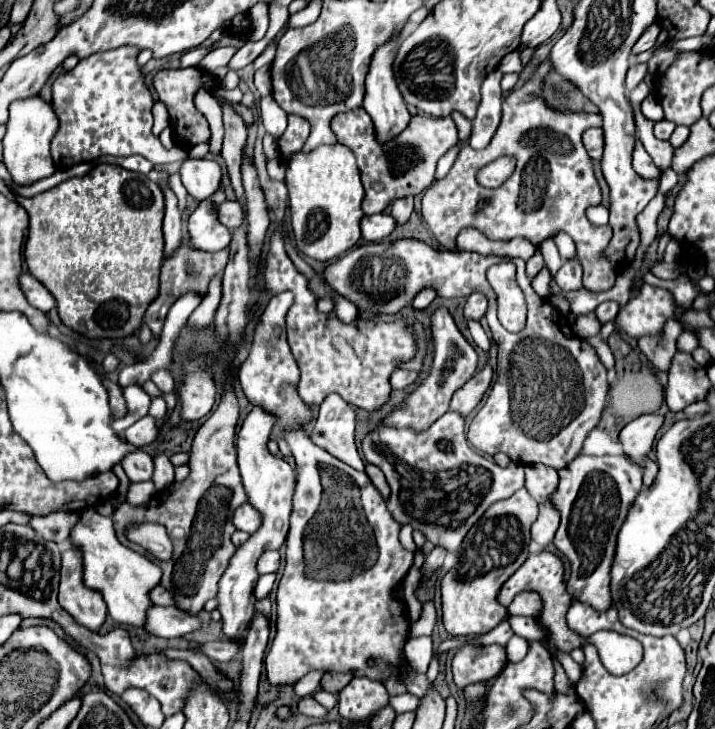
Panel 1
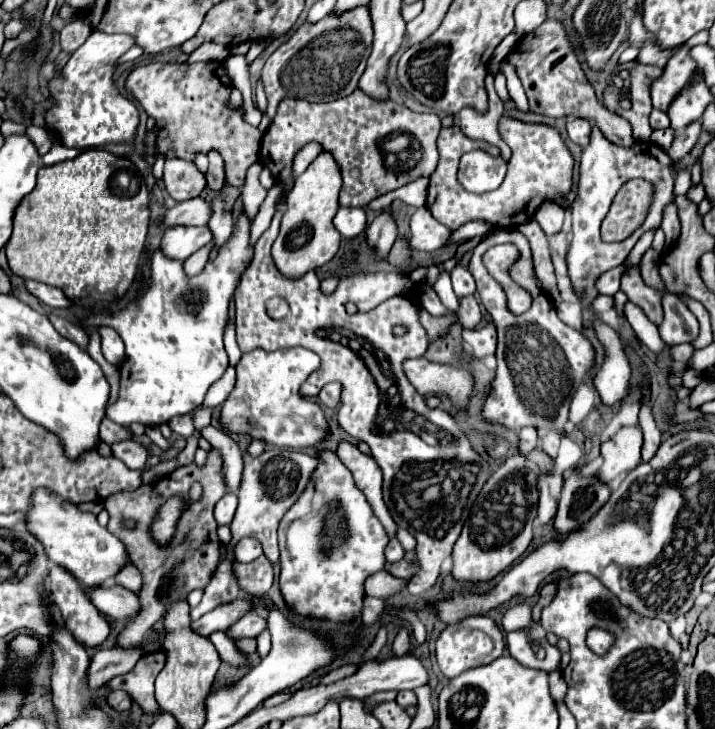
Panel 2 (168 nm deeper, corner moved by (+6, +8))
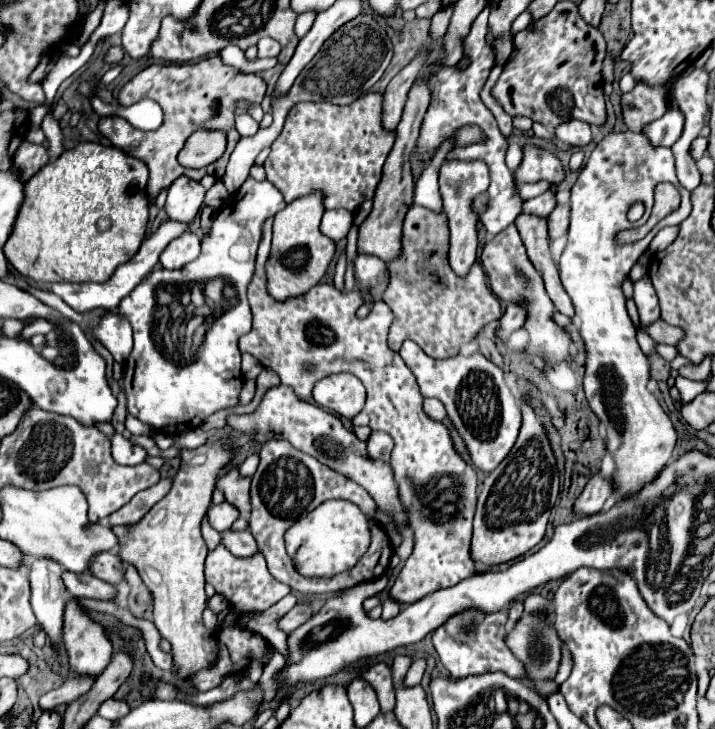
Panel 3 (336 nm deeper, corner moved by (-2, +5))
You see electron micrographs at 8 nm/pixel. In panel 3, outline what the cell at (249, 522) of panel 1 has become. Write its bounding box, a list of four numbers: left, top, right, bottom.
[206,502,238,532]

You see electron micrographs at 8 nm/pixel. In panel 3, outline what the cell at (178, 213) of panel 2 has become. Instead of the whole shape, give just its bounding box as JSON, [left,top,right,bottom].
[50,220,188,312]

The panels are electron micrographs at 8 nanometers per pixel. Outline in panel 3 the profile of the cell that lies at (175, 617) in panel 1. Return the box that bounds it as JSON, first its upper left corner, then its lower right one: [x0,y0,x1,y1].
[62,572,116,600]

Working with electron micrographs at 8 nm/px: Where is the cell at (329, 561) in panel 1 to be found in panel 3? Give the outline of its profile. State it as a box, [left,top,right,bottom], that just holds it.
[286,500,368,578]

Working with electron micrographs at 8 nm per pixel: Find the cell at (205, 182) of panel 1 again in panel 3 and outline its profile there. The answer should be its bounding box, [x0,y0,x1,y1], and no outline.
[166,178,204,224]

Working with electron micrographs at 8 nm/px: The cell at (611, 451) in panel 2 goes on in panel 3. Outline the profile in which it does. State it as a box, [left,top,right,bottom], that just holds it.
[574,474,612,516]

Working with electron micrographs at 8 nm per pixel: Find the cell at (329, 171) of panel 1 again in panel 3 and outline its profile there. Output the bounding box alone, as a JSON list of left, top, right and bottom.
[266,196,336,302]

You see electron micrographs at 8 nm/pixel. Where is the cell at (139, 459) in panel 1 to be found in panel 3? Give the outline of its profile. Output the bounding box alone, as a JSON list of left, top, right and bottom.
[110,434,146,464]

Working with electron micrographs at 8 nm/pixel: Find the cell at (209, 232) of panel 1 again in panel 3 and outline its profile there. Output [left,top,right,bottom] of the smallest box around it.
[160,232,200,270]

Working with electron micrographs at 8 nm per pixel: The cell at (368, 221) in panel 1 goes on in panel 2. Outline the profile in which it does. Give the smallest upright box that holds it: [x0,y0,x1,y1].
[334,207,366,237]

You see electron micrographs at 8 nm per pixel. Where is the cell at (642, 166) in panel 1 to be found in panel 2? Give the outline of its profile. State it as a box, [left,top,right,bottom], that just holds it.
[506,21,636,147]

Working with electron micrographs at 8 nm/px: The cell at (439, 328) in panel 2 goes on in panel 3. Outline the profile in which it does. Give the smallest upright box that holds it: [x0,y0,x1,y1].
[384,206,504,358]

